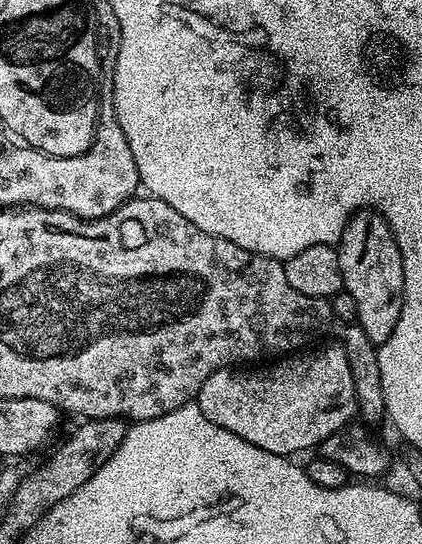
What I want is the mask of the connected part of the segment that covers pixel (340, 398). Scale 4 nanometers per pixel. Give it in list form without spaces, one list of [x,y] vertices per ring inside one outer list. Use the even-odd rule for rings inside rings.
[[[335,345],[315,350],[307,349],[292,354],[286,361],[255,365],[250,369],[222,367],[209,377],[209,381],[205,381],[205,385],[201,385],[197,396],[201,413],[205,413],[213,425],[221,425],[221,429],[229,429],[229,433],[237,433],[237,437],[245,437],[249,445],[257,445],[257,449],[265,449],[269,453],[295,457],[298,451],[318,448],[330,435],[356,418],[357,408],[353,373],[349,371],[349,357],[345,357],[345,349],[342,345]]]

